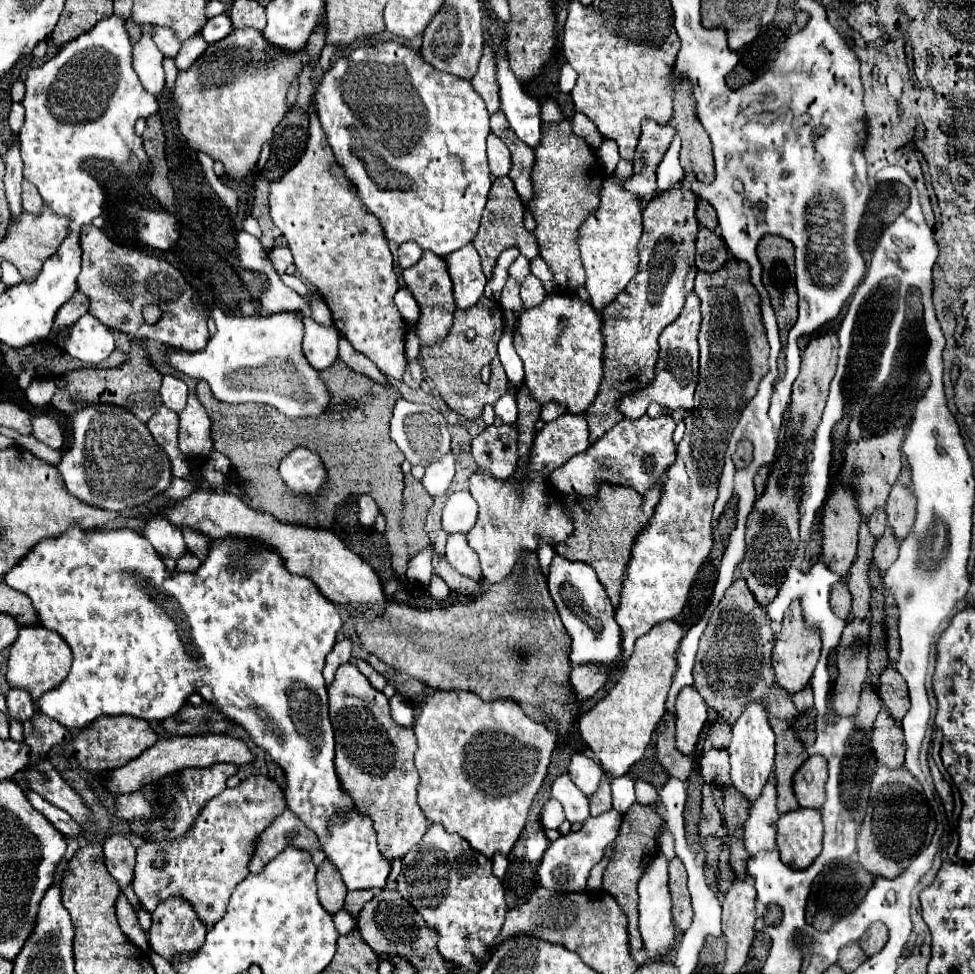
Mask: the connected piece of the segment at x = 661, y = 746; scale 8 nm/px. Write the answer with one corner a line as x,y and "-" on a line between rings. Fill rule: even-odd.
666,711
660,725
656,727
656,759
664,765
668,775
686,781
692,771
692,759
676,749
674,733
674,715

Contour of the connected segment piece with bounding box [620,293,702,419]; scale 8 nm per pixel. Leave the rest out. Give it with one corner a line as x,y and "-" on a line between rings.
690,293
690,299
686,301
680,317
670,323
662,335
660,335
660,353
656,363
656,379
650,389
642,389
638,393
628,393
620,401
620,411
628,419
640,419
646,415
650,401
658,401
660,405
666,405
668,409
692,409
694,407
694,389
698,385
698,331
700,331
700,303
694,293

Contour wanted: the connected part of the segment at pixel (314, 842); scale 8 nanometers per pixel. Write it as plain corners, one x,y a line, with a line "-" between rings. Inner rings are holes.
284,809
284,813
278,815
270,827
258,835
256,849
250,859
250,873
260,873
262,867
280,855
288,845
310,851
314,865
320,865
326,857
316,833
312,833
312,829
308,829
290,809

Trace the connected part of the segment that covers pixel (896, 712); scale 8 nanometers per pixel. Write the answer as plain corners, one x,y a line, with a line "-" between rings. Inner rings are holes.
888,667
882,677
880,677
880,687
878,687
878,695
884,703
884,707
888,709
890,717
900,723
906,715
906,711
910,709
910,701
908,701
908,687
906,681
902,679
902,675
894,669

